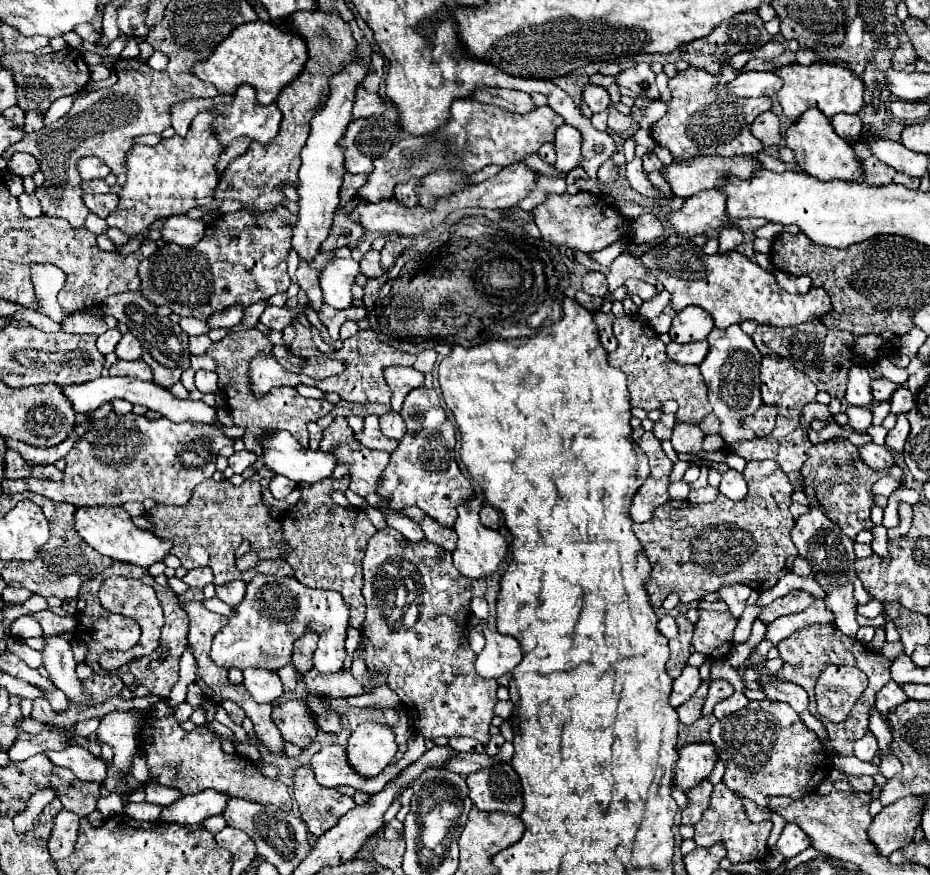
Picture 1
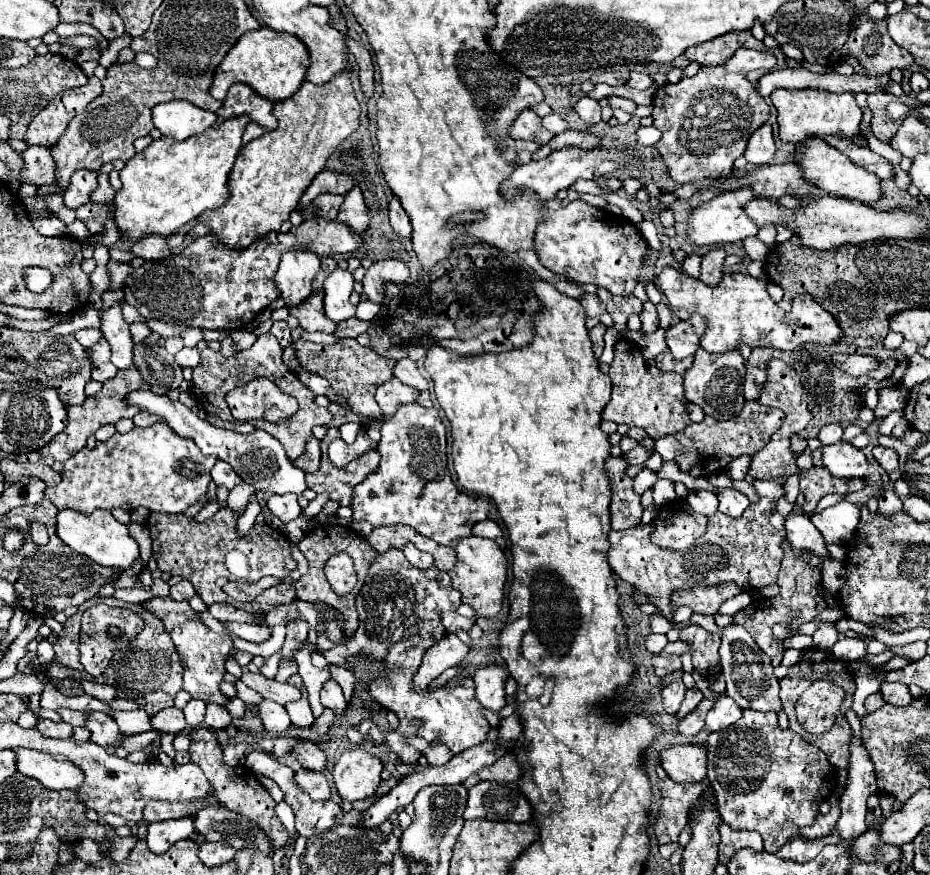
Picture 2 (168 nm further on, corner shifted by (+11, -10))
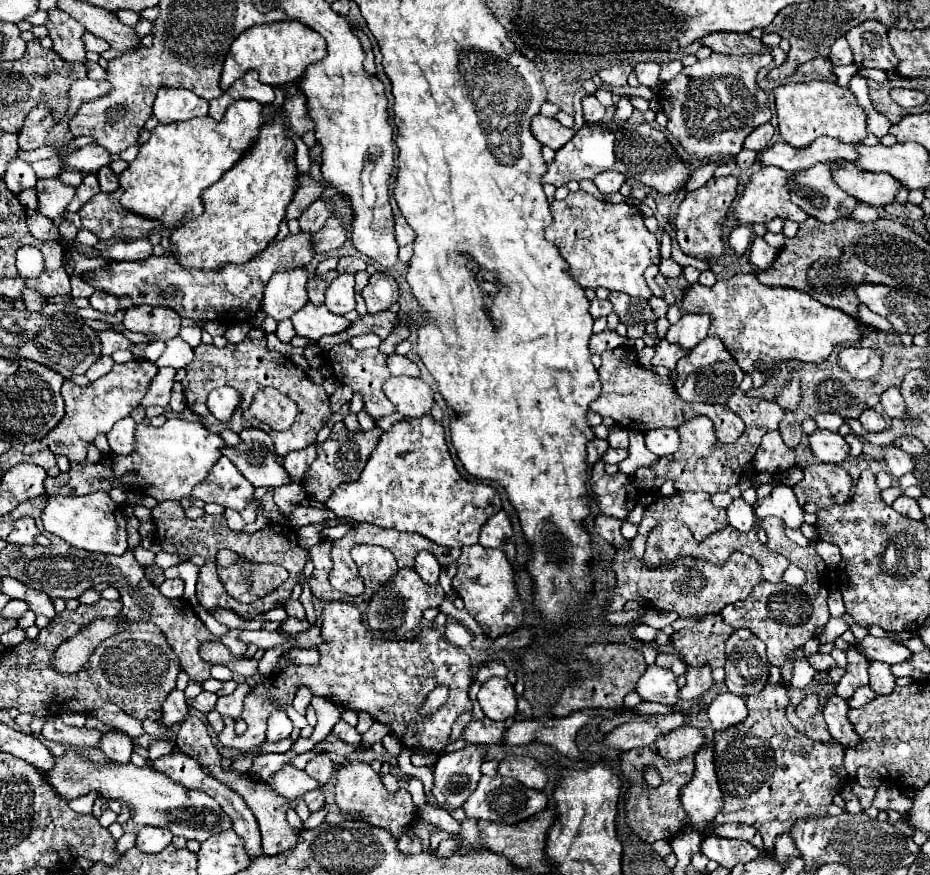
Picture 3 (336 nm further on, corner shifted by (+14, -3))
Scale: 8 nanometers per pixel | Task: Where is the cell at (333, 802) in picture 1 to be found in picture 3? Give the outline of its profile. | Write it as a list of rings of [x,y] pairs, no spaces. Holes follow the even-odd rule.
[[[312,790],[312,792],[304,794],[304,802],[310,808],[310,812],[318,812],[324,806],[324,794],[320,790]]]

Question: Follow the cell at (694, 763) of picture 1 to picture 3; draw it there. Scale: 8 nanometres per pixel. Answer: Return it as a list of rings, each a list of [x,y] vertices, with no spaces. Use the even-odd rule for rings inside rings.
[[[684,724],[668,734],[662,734],[656,740],[656,748],[662,754],[662,758],[670,758],[670,760],[694,756],[702,744],[704,744],[704,732],[690,724]]]

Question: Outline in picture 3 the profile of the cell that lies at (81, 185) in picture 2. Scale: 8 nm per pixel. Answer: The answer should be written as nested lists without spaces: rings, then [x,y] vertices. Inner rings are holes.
[[[88,174],[82,182],[82,186],[76,188],[76,196],[72,198],[72,202],[68,204],[68,210],[70,212],[78,212],[94,194],[100,192],[100,186],[98,186],[98,178],[96,174]]]

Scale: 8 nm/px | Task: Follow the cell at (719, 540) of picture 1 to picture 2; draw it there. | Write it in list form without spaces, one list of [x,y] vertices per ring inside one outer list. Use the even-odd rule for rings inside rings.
[[[755,479],[753,487],[759,501],[751,503],[737,519],[723,513],[711,515],[707,531],[697,539],[697,547],[691,547],[689,551],[669,551],[657,547],[651,541],[653,523],[641,523],[625,531],[609,531],[609,565],[633,589],[645,593],[649,601],[659,609],[659,613],[667,619],[671,619],[675,613],[671,605],[673,591],[693,589],[697,583],[737,583],[741,591],[757,591],[765,585],[775,583],[781,569],[781,543],[785,537],[785,519],[777,513],[777,499],[783,497],[783,487],[779,483],[761,479]]]

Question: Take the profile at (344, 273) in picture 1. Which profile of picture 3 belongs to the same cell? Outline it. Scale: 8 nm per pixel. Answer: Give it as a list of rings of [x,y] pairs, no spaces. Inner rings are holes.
[[[340,274],[326,290],[326,308],[332,314],[344,316],[346,312],[354,310],[354,276],[352,274]]]

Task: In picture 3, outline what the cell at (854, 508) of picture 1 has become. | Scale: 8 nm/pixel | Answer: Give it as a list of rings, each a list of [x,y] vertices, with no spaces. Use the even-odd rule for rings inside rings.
[[[812,464],[804,468],[804,480],[792,490],[804,512],[816,512],[830,504],[848,502],[852,476],[838,464]]]

